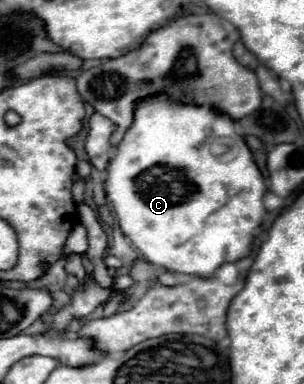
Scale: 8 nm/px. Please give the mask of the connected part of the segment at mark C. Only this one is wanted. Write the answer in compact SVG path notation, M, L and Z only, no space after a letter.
M160 97L136 107L132 129L128 129L124 141L118 145L106 179L106 199L116 213L122 233L140 255L170 271L204 279L214 277L220 265L250 255L252 231L262 223L266 213L262 201L264 193L264 175L228 117L220 117L220 113L212 113L212 109L196 109L194 105L168 105L168 101L160 101Z

